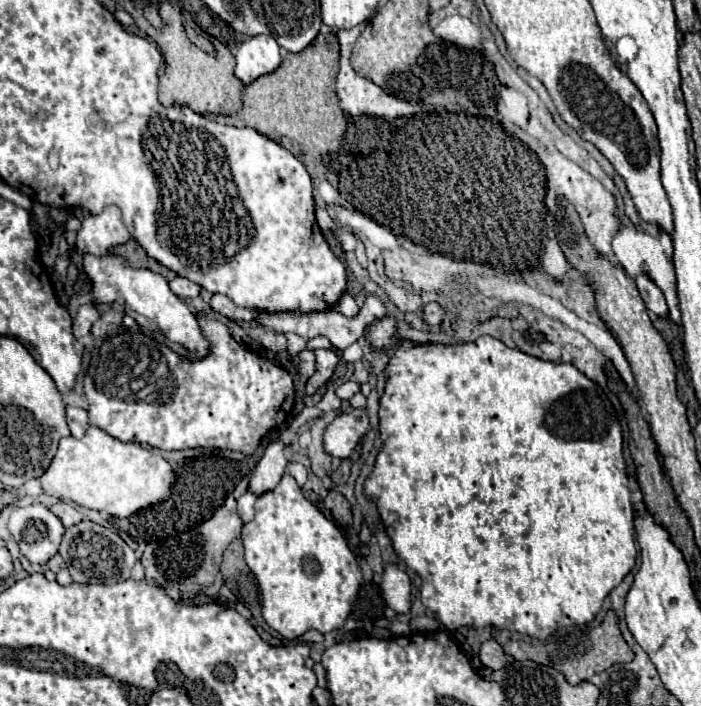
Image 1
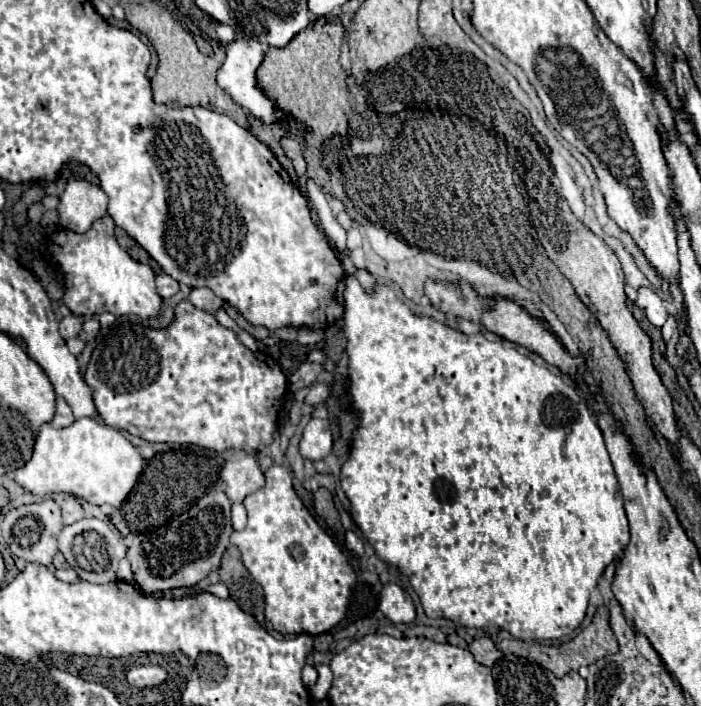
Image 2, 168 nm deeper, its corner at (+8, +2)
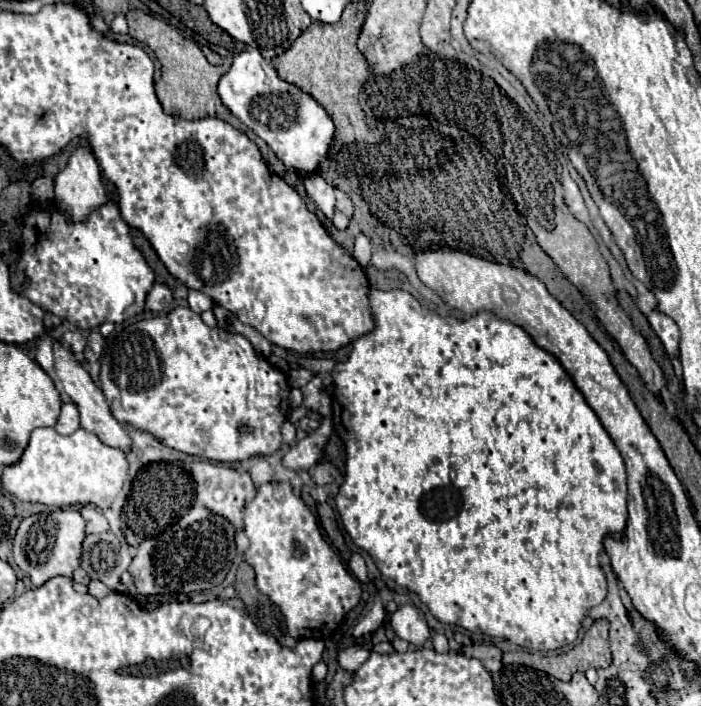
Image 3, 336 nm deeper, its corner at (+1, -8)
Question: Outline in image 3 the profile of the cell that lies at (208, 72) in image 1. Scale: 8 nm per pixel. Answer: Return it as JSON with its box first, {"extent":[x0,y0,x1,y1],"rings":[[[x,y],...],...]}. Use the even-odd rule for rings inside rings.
{"extent":[139,12,287,174],"rings":[[[139,12],[139,42],[141,44],[147,44],[157,60],[161,62],[161,80],[155,84],[155,94],[163,106],[163,110],[171,116],[179,116],[179,118],[185,118],[185,120],[195,120],[195,118],[207,118],[207,116],[219,116],[221,120],[229,122],[233,128],[241,130],[243,134],[247,134],[259,148],[261,156],[263,156],[263,162],[269,166],[269,170],[273,170],[275,174],[283,174],[287,172],[287,168],[275,158],[275,154],[271,154],[269,146],[253,132],[253,130],[247,130],[247,126],[243,126],[233,114],[231,110],[227,110],[223,104],[221,104],[221,98],[217,94],[217,82],[219,78],[227,72],[227,66],[213,66],[207,62],[207,58],[203,56],[201,48],[193,42],[193,40],[187,40],[183,38],[177,30],[173,30],[169,24],[157,20],[157,18],[151,18],[143,12]]]}

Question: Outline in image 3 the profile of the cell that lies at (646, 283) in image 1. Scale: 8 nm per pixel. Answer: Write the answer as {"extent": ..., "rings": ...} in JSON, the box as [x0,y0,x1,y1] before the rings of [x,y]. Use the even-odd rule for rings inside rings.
{"extent":[647,310,679,358],"rings":[[[653,310],[647,320],[649,320],[651,328],[655,330],[655,334],[659,336],[659,340],[663,342],[665,352],[671,358],[679,356],[679,328],[677,328],[677,324],[669,316],[665,316],[665,314],[657,312],[657,310]]]}

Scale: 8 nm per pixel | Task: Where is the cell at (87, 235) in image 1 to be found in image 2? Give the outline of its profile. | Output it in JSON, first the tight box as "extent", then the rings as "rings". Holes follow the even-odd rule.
{"extent":[60,180,108,234],"rings":[[[68,180],[60,198],[60,222],[66,230],[84,234],[92,224],[104,218],[108,212],[108,196],[100,186],[84,180]]]}

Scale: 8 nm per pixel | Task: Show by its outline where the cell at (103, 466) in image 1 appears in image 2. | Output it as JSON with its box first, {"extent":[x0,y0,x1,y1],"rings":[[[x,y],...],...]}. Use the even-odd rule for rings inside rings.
{"extent":[16,418,146,508],"rings":[[[78,418],[68,428],[56,430],[50,424],[40,428],[34,454],[24,468],[16,470],[16,482],[38,496],[64,492],[94,506],[110,504],[118,508],[138,484],[144,466],[146,458],[116,428],[110,428],[96,418]]]}

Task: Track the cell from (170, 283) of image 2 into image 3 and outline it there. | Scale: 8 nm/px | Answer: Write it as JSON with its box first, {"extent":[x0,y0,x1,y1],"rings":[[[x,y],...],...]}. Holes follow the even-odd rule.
{"extent":[145,284,173,314],"rings":[[[153,284],[145,298],[145,308],[155,314],[165,314],[171,308],[171,302],[173,302],[171,290],[165,284]]]}

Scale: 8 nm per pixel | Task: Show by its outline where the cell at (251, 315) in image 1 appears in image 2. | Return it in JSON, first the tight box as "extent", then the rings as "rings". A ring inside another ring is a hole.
{"extent":[188,288,222,312],"rings":[[[192,288],[190,298],[188,298],[196,308],[206,310],[206,312],[216,312],[222,308],[222,300],[210,290],[210,288]]]}

